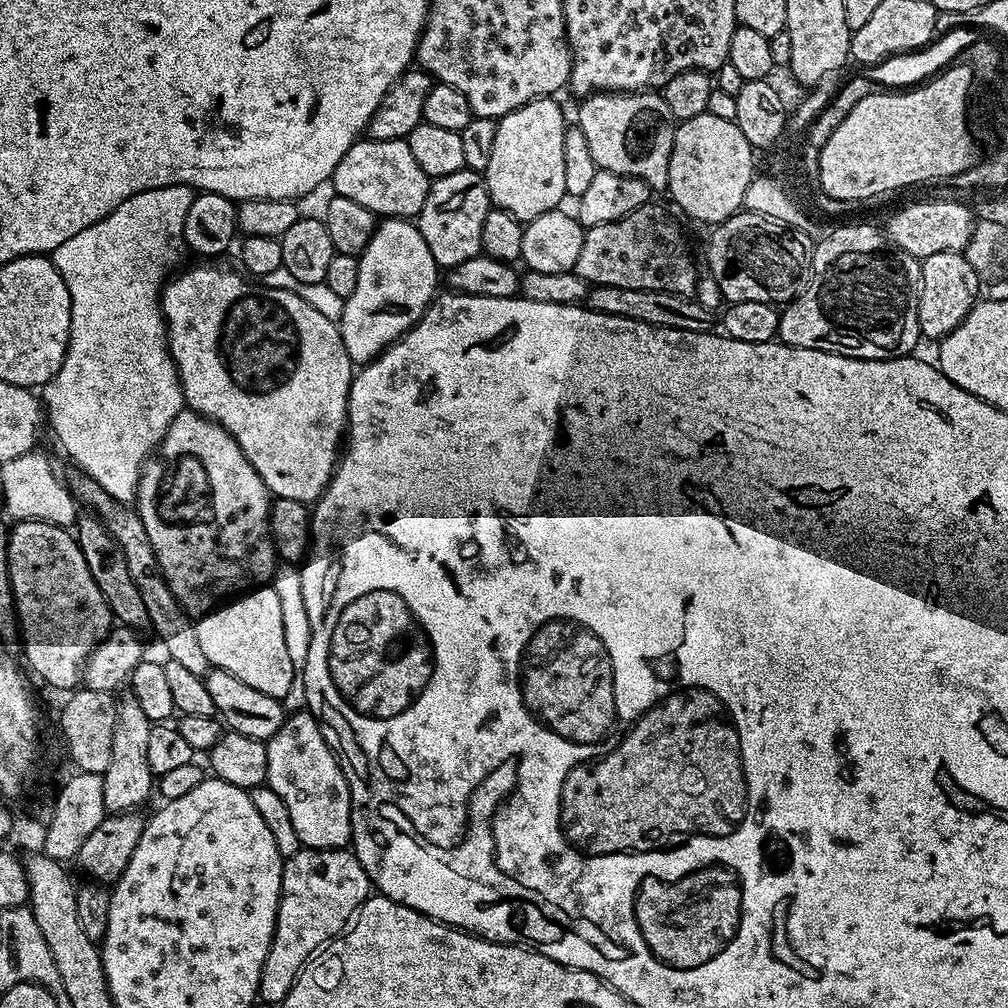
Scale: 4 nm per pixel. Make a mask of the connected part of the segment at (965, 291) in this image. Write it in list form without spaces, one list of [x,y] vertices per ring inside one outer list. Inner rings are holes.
[[[963,252],[930,254],[920,260],[920,287],[918,289],[918,326],[921,337],[938,342],[966,318],[981,295],[982,277],[970,266]]]

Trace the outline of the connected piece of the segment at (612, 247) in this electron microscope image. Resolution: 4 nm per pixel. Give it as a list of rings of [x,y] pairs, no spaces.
[[[656,202],[644,204],[621,220],[587,229],[574,271],[589,286],[601,284],[622,286],[626,290],[662,290],[689,298],[695,297],[698,281],[696,264],[679,222]]]

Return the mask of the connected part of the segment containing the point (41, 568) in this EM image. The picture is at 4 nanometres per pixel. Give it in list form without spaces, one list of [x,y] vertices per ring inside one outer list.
[[[21,520],[19,522],[13,523],[11,525],[10,531],[8,533],[8,557],[10,558],[10,586],[12,587],[12,593],[14,594],[14,598],[16,599],[16,614],[18,617],[18,628],[22,633],[22,640],[24,636],[24,656],[28,659],[28,664],[33,668],[34,671],[37,672],[38,675],[41,676],[42,679],[45,680],[46,683],[49,684],[52,688],[68,688],[67,690],[72,690],[77,687],[81,683],[82,673],[84,671],[84,663],[88,660],[88,655],[90,655],[96,648],[97,642],[103,640],[105,636],[108,635],[109,632],[112,631],[114,627],[114,617],[112,612],[108,608],[108,603],[106,602],[106,598],[102,594],[102,590],[98,590],[98,582],[94,582],[94,578],[90,574],[90,566],[86,566],[86,558],[82,554],[82,550],[80,547],[76,545],[75,535],[69,529],[59,528],[58,526],[54,526],[53,524],[47,524],[46,522],[38,522],[37,520]]]

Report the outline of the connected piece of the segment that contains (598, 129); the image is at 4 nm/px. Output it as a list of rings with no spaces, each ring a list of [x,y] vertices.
[[[656,90],[642,92],[594,92],[579,101],[575,123],[586,134],[597,169],[633,176],[646,182],[653,193],[663,193],[670,178],[670,154],[674,121],[670,106]]]

